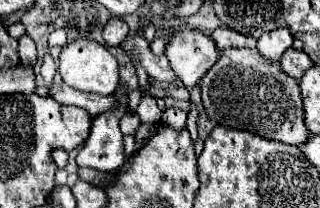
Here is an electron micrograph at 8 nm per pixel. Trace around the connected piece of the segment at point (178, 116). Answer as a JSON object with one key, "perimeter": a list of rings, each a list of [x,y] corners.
{"perimeter":[[[172,106],[172,108],[166,108],[164,116],[162,116],[162,122],[166,126],[172,126],[172,128],[184,128],[186,126],[186,112]]]}

